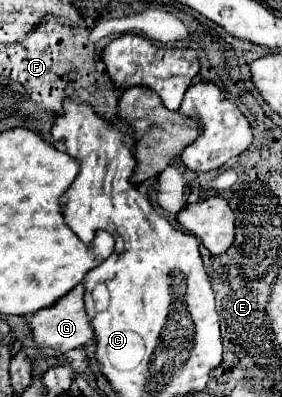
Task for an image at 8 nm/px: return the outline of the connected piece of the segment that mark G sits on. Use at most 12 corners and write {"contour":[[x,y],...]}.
{"contour":[[83,285],[27,319],[35,347],[59,357],[93,339]]}

